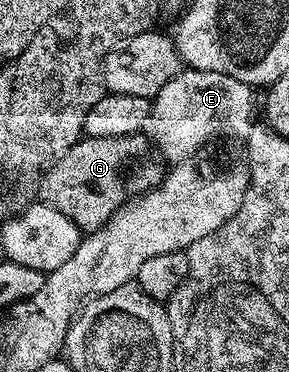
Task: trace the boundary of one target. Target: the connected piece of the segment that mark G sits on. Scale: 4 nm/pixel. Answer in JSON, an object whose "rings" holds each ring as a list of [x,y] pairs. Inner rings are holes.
{"rings":[[[146,135],[121,138],[87,136],[42,173],[37,185],[42,203],[53,206],[84,233],[95,232],[123,204],[163,183],[165,161]]]}

